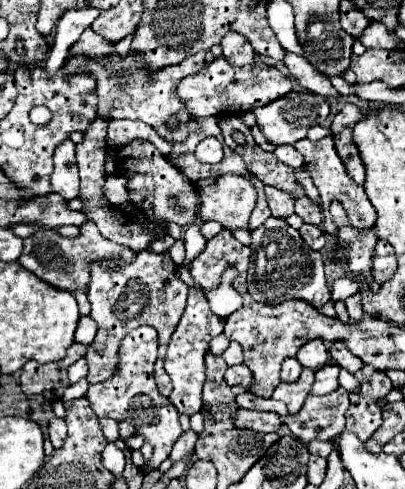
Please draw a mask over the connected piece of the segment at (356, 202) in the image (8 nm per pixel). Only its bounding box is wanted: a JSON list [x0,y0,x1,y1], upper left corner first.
[295,136,377,236]

